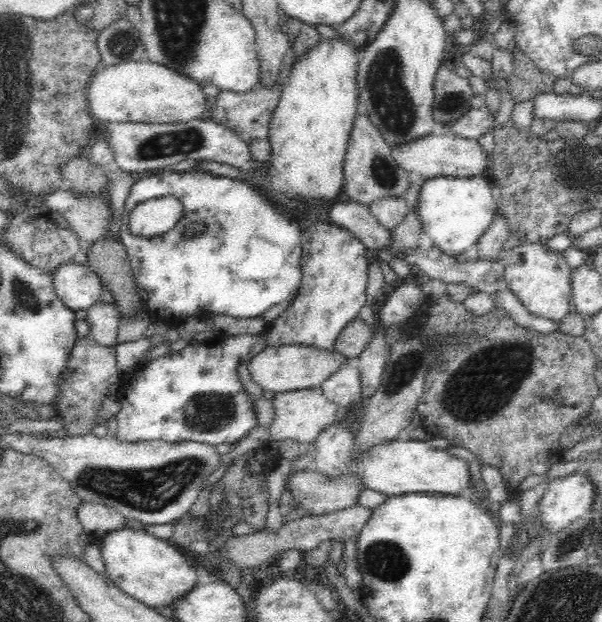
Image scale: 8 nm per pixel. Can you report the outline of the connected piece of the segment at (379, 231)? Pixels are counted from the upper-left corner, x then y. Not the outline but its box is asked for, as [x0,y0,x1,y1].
[328,202,390,248]

